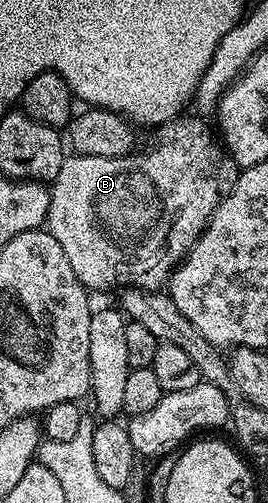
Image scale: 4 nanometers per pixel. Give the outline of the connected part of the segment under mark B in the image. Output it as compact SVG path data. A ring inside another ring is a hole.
M177 117L159 128L160 136L156 139L156 144L149 151L144 151L141 155L129 153L122 157L90 157L89 155L69 154L64 160L62 169L58 169L58 177L50 184L50 209L46 220L46 229L62 245L62 253L66 253L66 261L70 261L70 269L74 269L74 277L89 292L108 291L111 287L123 289L125 287L147 287L149 289L160 289L167 284L171 274L176 270L184 258L188 256L188 251L198 242L204 233L204 228L208 226L208 218L218 209L218 205L234 189L236 178L240 176L241 168L236 166L232 156L222 146L221 140L207 127L205 120L200 117L196 119L184 119Z

